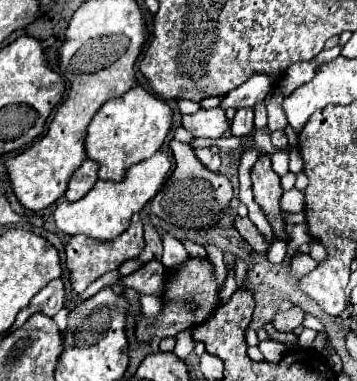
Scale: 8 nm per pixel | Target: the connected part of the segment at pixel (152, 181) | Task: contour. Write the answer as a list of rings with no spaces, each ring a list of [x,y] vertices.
[[[158,150],[152,158],[146,158],[132,168],[126,170],[126,176],[122,182],[112,182],[112,180],[98,180],[94,188],[80,200],[76,202],[62,202],[54,210],[54,220],[56,226],[64,234],[86,234],[96,240],[112,240],[118,238],[122,232],[128,230],[128,224],[132,220],[132,214],[140,212],[146,202],[150,202],[156,192],[164,186],[172,170],[172,162],[166,152]]]

